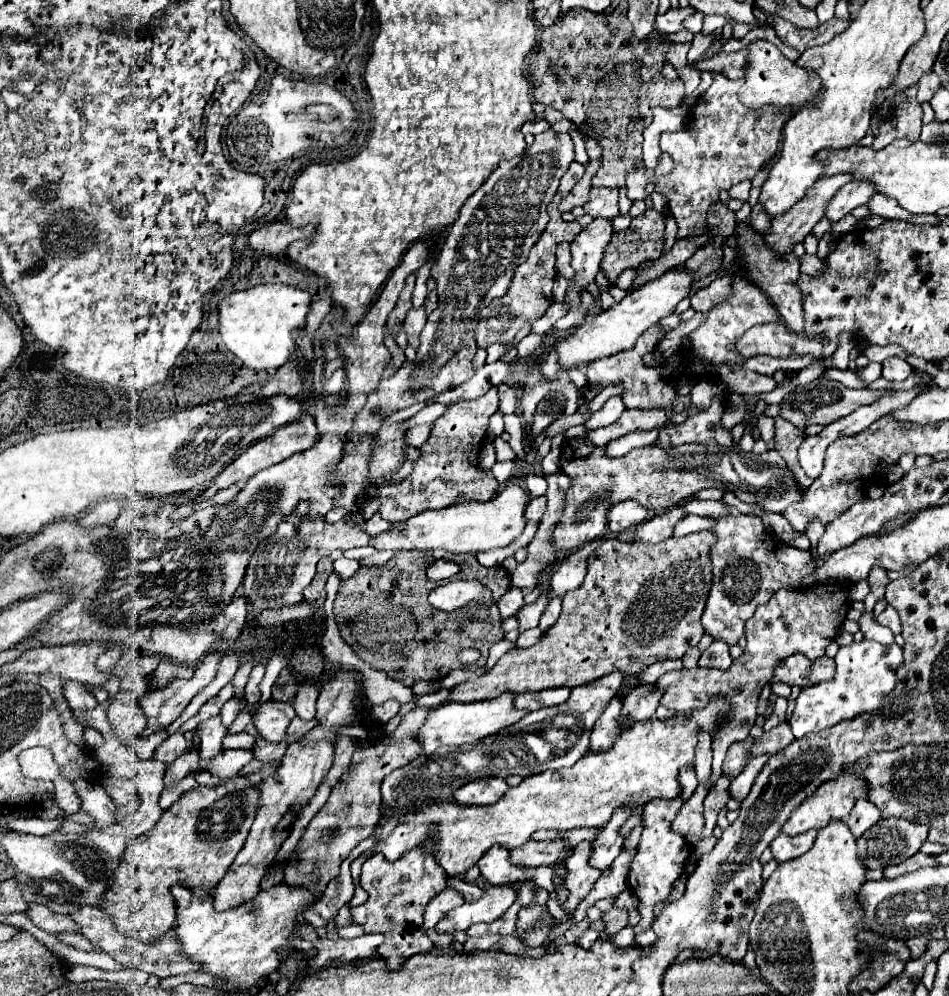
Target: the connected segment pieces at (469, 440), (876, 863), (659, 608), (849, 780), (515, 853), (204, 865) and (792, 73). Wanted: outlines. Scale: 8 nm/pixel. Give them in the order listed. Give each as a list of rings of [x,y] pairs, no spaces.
[[[491,388],[487,394],[483,394],[481,398],[475,400],[461,400],[457,404],[451,404],[449,410],[435,420],[435,428],[431,432],[429,439],[419,448],[421,458],[415,462],[415,468],[411,472],[411,476],[407,480],[403,480],[401,484],[395,484],[395,488],[389,492],[389,488],[383,488],[383,504],[381,504],[381,516],[387,522],[401,522],[407,520],[419,512],[425,510],[439,510],[445,506],[451,506],[459,496],[477,500],[477,502],[487,502],[489,498],[493,498],[493,494],[497,492],[497,482],[493,480],[493,476],[489,472],[483,472],[477,464],[477,454],[483,446],[483,438],[487,432],[487,424],[493,412],[497,412],[499,408],[499,396],[497,396],[497,388]]]
[[[881,818],[879,824],[857,838],[857,854],[865,868],[883,870],[917,854],[927,832],[927,824],[913,824],[901,818]]]
[[[695,532],[683,538],[669,538],[659,544],[627,544],[617,538],[605,540],[587,560],[587,576],[577,590],[563,596],[559,620],[543,634],[541,642],[531,648],[511,648],[483,676],[457,684],[443,702],[477,702],[497,698],[503,692],[539,692],[557,686],[581,686],[615,670],[631,676],[659,660],[681,658],[691,646],[697,646],[703,636],[699,624],[707,596],[711,592],[711,558],[709,550],[715,544],[715,534]]]
[[[843,772],[837,780],[831,780],[827,784],[821,784],[819,790],[815,790],[813,796],[809,796],[789,818],[789,822],[783,826],[783,834],[795,836],[801,832],[807,832],[811,828],[819,830],[823,826],[827,826],[829,820],[843,820],[849,816],[851,808],[855,806],[855,802],[859,798],[867,798],[867,782],[863,780],[863,776],[853,776],[849,772]]]
[[[527,842],[523,848],[511,850],[511,864],[519,868],[549,866],[559,856],[569,856],[571,846],[565,842]]]
[[[245,776],[229,778],[215,788],[199,786],[185,792],[167,812],[163,812],[147,834],[131,840],[115,870],[111,888],[103,896],[101,908],[109,912],[113,924],[123,934],[135,936],[141,942],[159,938],[175,922],[171,886],[187,884],[199,892],[213,888],[245,844],[257,806],[259,788]]]
[[[767,40],[751,42],[747,76],[745,76],[745,84],[739,90],[739,96],[743,104],[747,104],[747,108],[761,108],[773,104],[773,106],[793,106],[795,110],[799,110],[815,102],[819,88],[821,88],[819,76],[815,76],[815,72],[799,68],[795,62],[783,56],[775,44]]]

